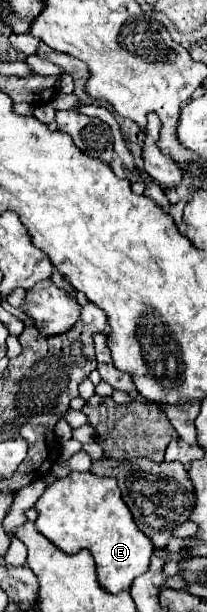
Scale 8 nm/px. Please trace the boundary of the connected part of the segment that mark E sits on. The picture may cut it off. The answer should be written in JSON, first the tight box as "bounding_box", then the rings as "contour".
{"bounding_box":[35,471,153,593],"contour":[[[71,471],[67,477],[57,479],[53,485],[49,485],[45,489],[45,493],[39,497],[39,501],[35,503],[37,509],[37,519],[35,519],[35,527],[39,533],[43,533],[53,545],[57,545],[61,551],[65,553],[75,553],[79,549],[89,549],[95,563],[97,563],[97,577],[99,583],[111,591],[111,593],[119,593],[123,589],[129,589],[133,579],[139,577],[141,573],[145,573],[145,569],[149,567],[149,557],[153,553],[153,543],[145,537],[145,533],[141,533],[133,521],[133,515],[129,513],[125,501],[121,499],[121,491],[117,485],[117,479],[113,477],[97,477],[91,471],[87,473],[79,473],[79,471]]]}

